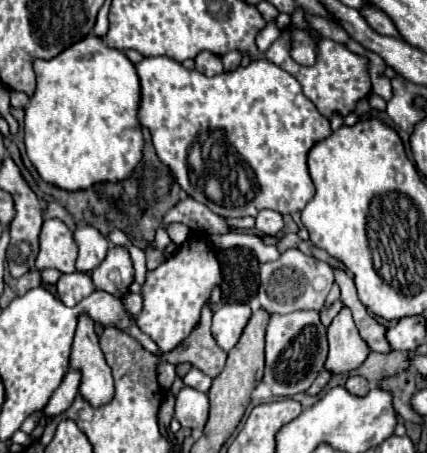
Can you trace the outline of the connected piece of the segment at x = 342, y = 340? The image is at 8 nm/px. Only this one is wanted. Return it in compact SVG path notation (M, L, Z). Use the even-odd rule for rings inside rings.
M344 308L328 326L328 344L330 352L326 370L330 374L350 374L358 366L362 366L370 352L368 344L358 334L348 308Z

